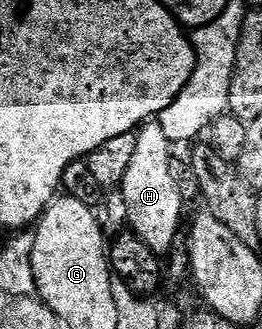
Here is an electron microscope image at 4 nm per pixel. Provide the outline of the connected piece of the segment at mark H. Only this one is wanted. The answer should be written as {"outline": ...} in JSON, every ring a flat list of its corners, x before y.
{"outline":[[150,119,136,130,137,147,135,156,131,159,131,167,127,169,127,175,123,183,119,186,119,192,127,199,127,215,129,216,129,229,151,247,159,255,165,255,165,252,173,245,173,240,177,237,177,228,181,225,181,189,177,186,177,181,173,178,173,165,169,162,169,149,171,143,167,139,167,131,163,131,160,120]]}

